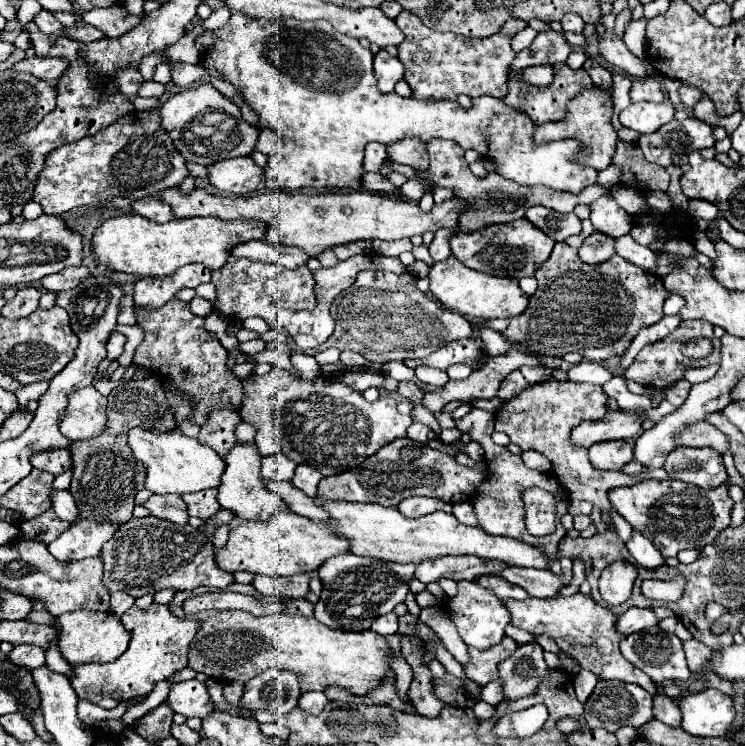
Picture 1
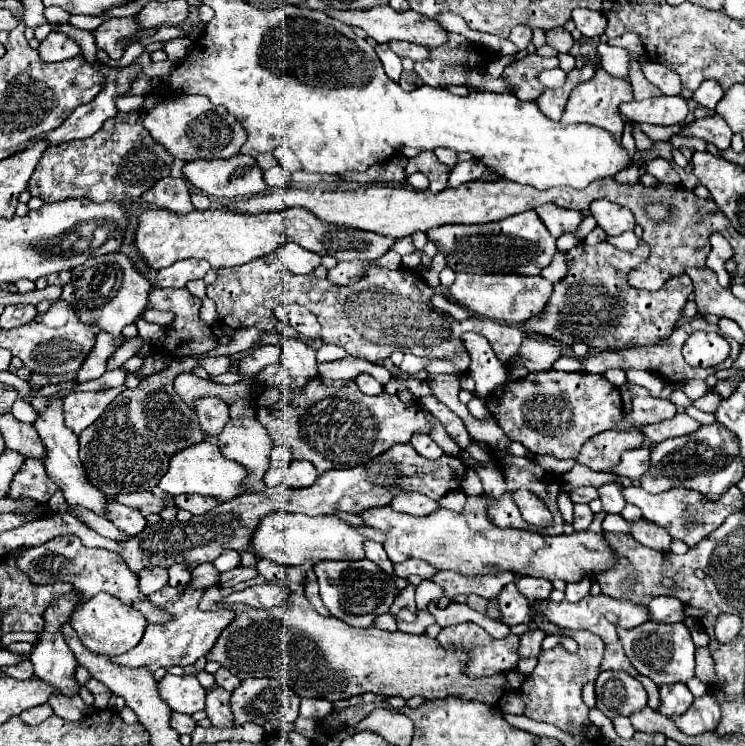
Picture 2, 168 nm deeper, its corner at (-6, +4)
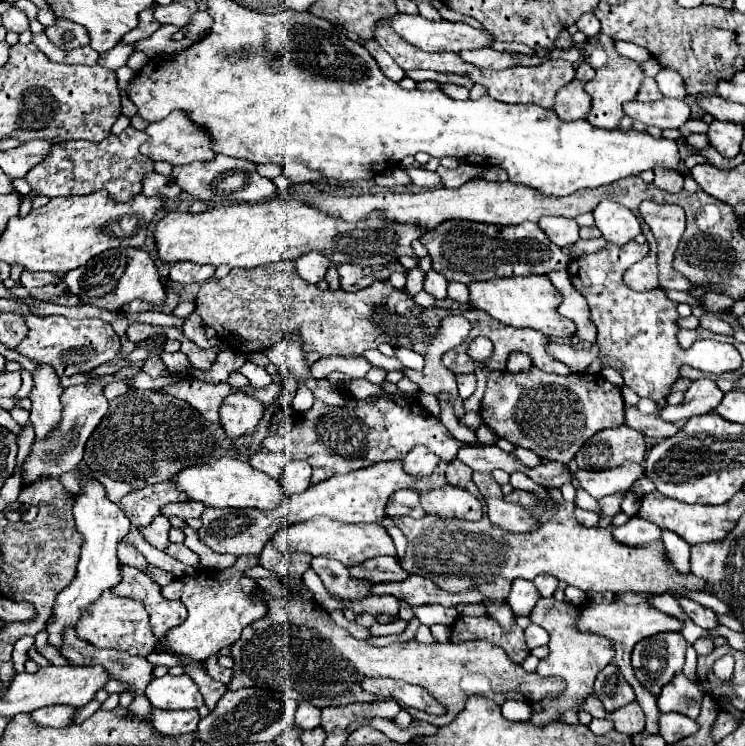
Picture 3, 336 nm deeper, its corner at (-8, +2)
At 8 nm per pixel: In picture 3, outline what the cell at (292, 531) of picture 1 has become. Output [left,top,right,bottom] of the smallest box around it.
[272,518,396,566]

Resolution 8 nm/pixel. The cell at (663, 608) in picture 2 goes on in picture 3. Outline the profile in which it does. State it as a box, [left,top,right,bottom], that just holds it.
[678,598,718,628]

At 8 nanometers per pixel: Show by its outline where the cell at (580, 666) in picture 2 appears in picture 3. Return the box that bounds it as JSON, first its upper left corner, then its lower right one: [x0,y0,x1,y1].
[530,598,614,726]

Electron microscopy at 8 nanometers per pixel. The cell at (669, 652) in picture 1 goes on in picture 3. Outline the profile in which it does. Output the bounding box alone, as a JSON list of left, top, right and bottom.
[632,632,688,696]

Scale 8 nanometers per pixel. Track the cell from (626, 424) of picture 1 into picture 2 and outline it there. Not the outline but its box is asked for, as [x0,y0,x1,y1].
[616,398,676,430]

